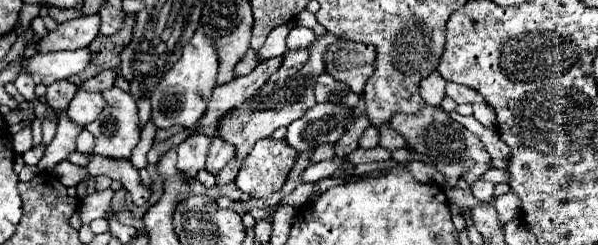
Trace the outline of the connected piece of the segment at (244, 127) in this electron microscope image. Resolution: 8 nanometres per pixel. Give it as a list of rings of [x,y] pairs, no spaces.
[[[325,33],[321,37],[317,37],[311,45],[309,45],[309,61],[305,63],[305,67],[295,73],[293,77],[285,79],[285,81],[279,81],[279,83],[267,83],[263,85],[249,101],[245,101],[241,107],[237,107],[235,111],[227,113],[223,117],[223,121],[219,123],[219,135],[233,143],[237,147],[237,157],[229,163],[229,183],[233,183],[233,179],[237,177],[237,171],[239,171],[239,165],[243,161],[243,157],[249,153],[251,145],[257,141],[257,139],[263,139],[263,137],[271,137],[271,133],[277,129],[277,127],[287,127],[289,123],[293,123],[295,119],[303,117],[305,111],[309,107],[315,105],[315,95],[313,95],[313,89],[315,89],[315,83],[317,83],[317,77],[321,73],[325,73],[325,53],[331,45],[335,43],[343,43],[345,39],[333,35],[333,33]]]

